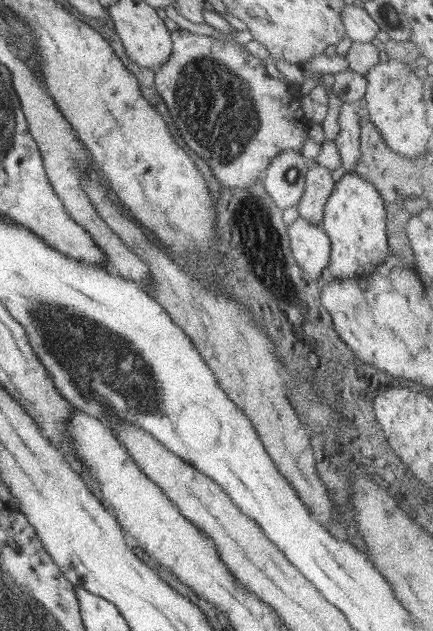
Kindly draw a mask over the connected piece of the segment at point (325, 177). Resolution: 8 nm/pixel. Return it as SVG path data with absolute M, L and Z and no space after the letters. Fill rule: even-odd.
M319 164L310 167L305 176L304 195L296 206L299 216L314 226L321 226L324 206L334 188L335 182L328 168Z

